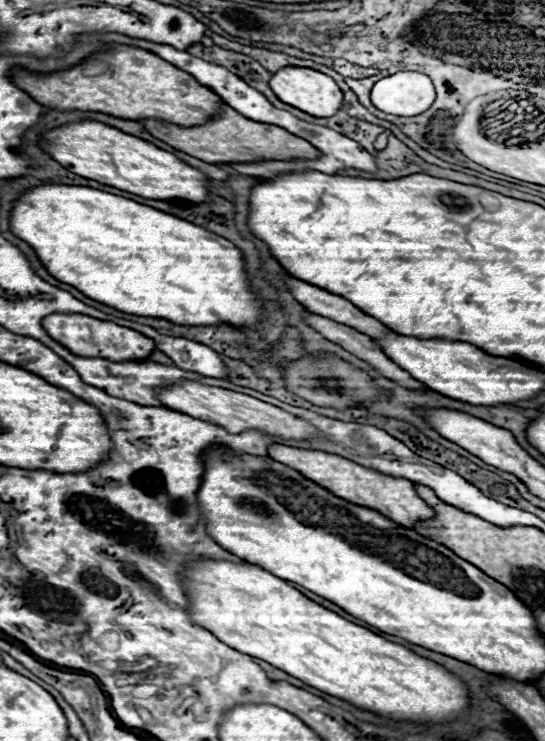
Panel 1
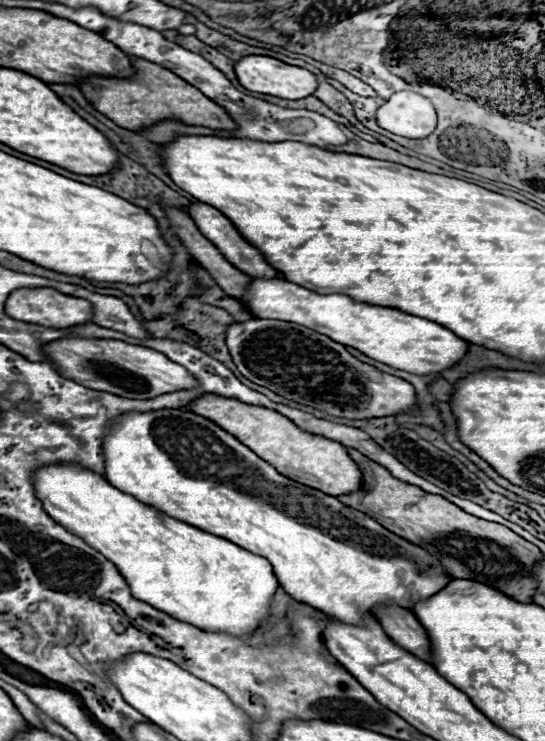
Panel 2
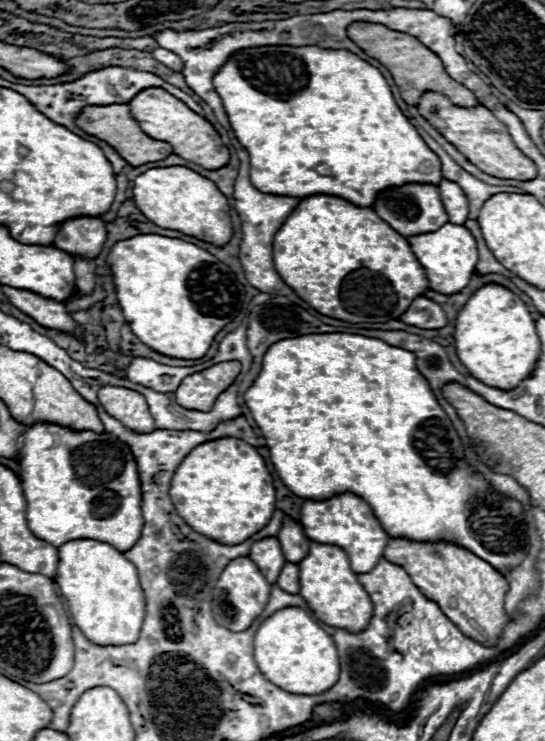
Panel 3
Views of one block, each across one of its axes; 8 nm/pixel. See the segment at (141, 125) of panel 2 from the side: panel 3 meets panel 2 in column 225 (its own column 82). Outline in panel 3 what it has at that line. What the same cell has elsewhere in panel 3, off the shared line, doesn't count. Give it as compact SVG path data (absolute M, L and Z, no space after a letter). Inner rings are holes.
M108 104L108 106L84 106L82 112L76 116L76 126L82 128L84 132L104 140L110 144L130 166L140 166L146 162L156 162L164 160L166 156L172 154L172 146L168 142L160 142L150 138L148 134L142 132L138 122L132 118L128 104Z

